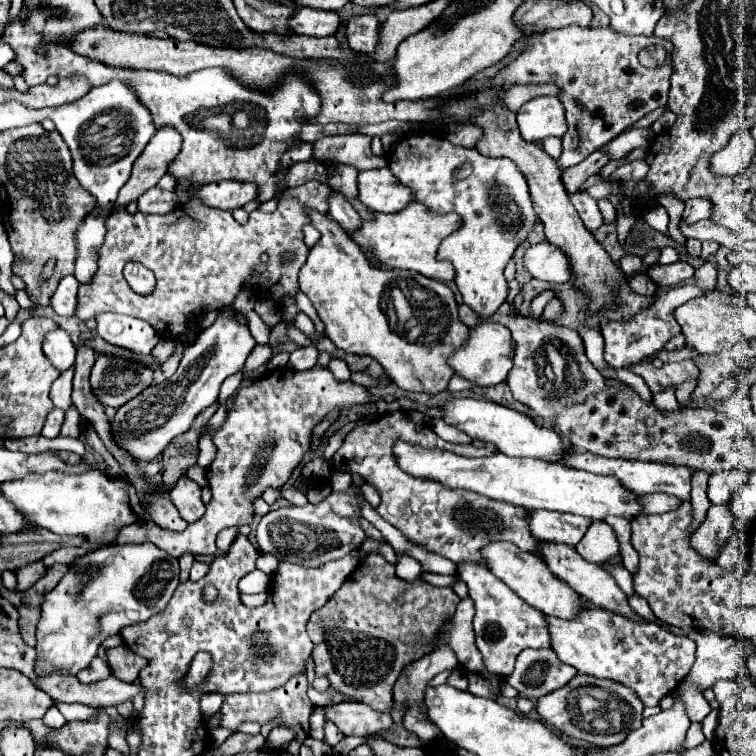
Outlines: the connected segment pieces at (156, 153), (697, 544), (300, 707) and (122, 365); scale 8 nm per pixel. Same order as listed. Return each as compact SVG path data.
M160 128L156 136L152 136L148 148L144 148L144 152L140 154L140 160L136 160L130 180L120 190L118 200L112 206L112 212L116 208L124 208L132 200L136 200L142 192L158 184L158 180L166 174L168 162L176 158L180 150L180 142L182 138L174 128Z
M712 504L704 524L694 532L692 546L708 560L716 560L716 552L722 546L724 540L728 540L732 534L736 534L734 528L736 516L732 516L732 510L728 504Z
M294 676L290 678L284 686L276 688L274 692L264 692L264 694L230 694L224 698L224 704L218 712L220 716L220 726L228 728L232 732L238 730L240 724L244 722L258 722L258 724L266 724L266 722L280 722L280 726L290 728L296 734L296 742L302 744L308 738L310 732L310 714L312 714L312 702L306 696L308 690L308 680L306 676Z
M98 354L90 374L90 386L102 406L120 408L136 398L154 380L154 370L128 358Z

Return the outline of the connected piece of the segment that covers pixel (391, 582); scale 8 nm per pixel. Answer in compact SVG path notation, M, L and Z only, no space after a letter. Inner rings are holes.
M369 553L359 564L362 566L358 566L356 572L340 586L340 590L334 592L320 610L312 612L308 620L308 636L314 644L312 660L316 666L316 676L328 678L332 688L336 688L340 694L354 702L364 702L376 712L392 712L392 686L400 670L408 662L432 652L432 638L444 620L454 614L460 598L452 588L438 588L424 580L406 584L394 574L394 566L380 554Z

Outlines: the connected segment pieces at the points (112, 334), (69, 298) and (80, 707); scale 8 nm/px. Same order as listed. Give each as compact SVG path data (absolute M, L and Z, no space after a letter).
M100 314L96 316L96 322L98 322L96 332L106 342L130 348L140 354L148 354L160 340L158 332L152 326L136 320L134 316L130 316L128 320L120 320L118 314Z
M64 276L56 288L56 292L50 298L50 306L54 308L56 314L60 316L74 316L76 308L76 290L78 290L78 280L74 276Z
M54 700L54 705L64 716L66 721L86 721L96 716L96 708L78 703L63 703Z

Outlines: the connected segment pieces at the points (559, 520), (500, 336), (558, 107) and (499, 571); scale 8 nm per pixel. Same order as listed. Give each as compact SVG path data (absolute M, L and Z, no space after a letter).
M528 510L528 526L536 540L564 542L576 546L592 520L566 512L548 512L548 510Z
M482 322L476 328L472 328L468 344L464 344L458 352L454 352L448 362L456 370L456 374L460 374L468 380L474 380L478 386L496 386L508 376L508 372L512 368L510 346L512 346L512 336L504 324Z
M540 96L518 110L520 136L526 142L542 142L548 136L562 136L566 132L564 108L556 96Z
M500 540L500 542L486 544L484 548L480 548L480 552L482 552L482 558L484 558L486 566L490 568L490 572L496 578L500 578L502 582L506 582L526 604L540 608L540 612L568 620L584 608L582 598L566 582L558 580L538 556L534 556L530 552L520 552L520 548L516 548L516 544Z

